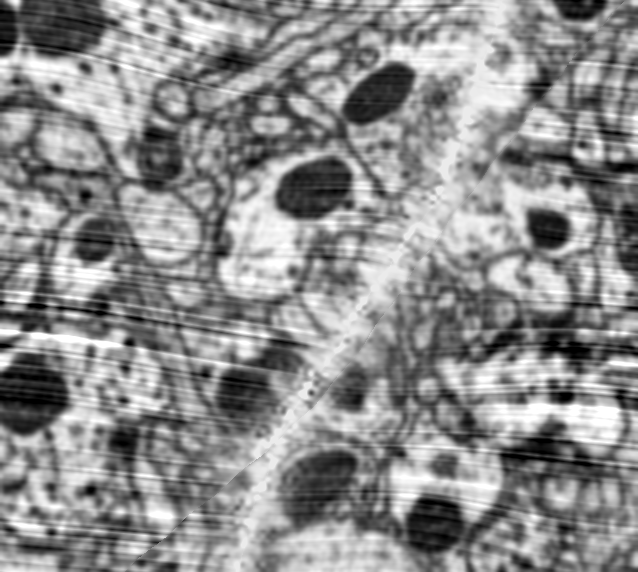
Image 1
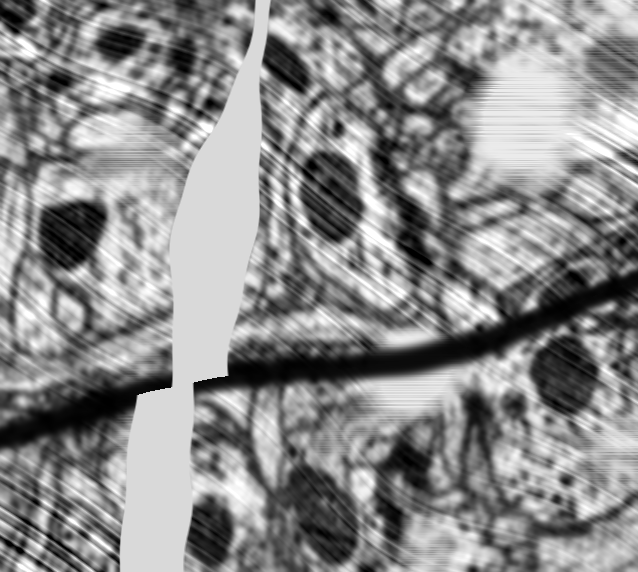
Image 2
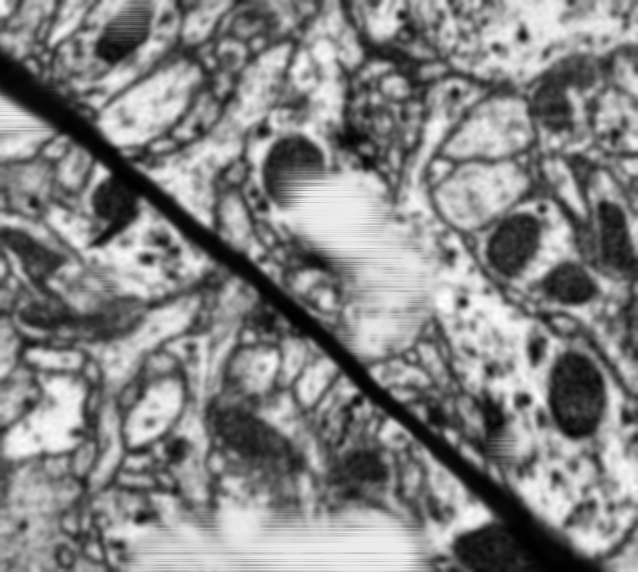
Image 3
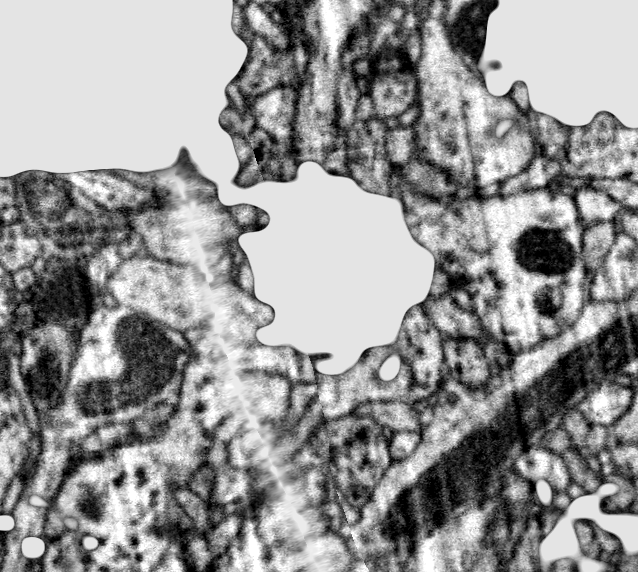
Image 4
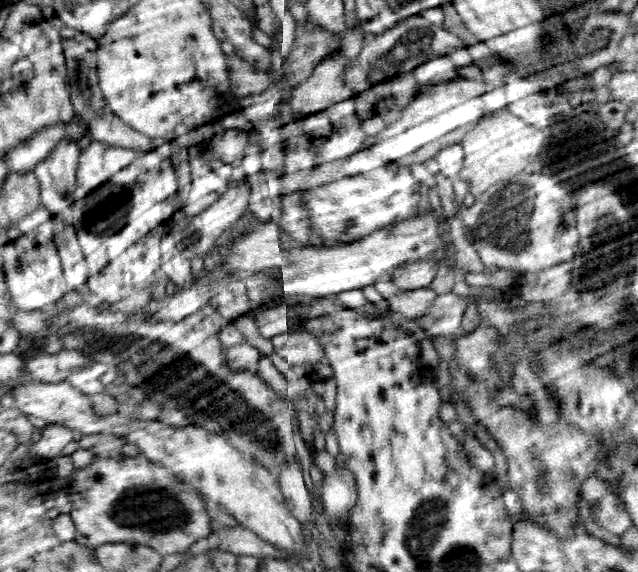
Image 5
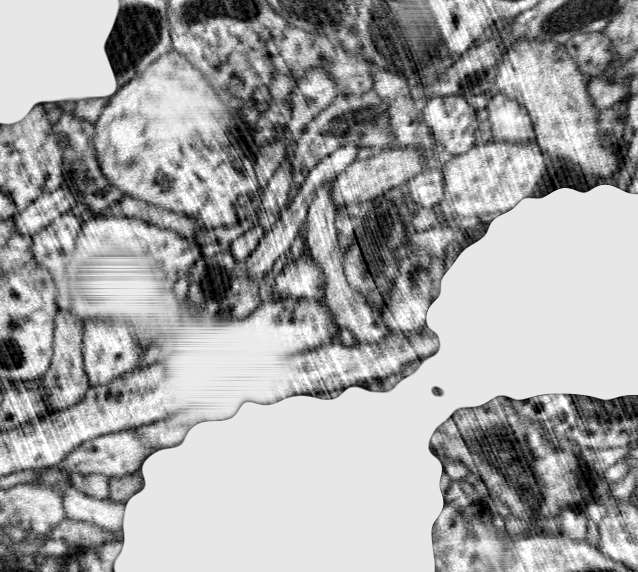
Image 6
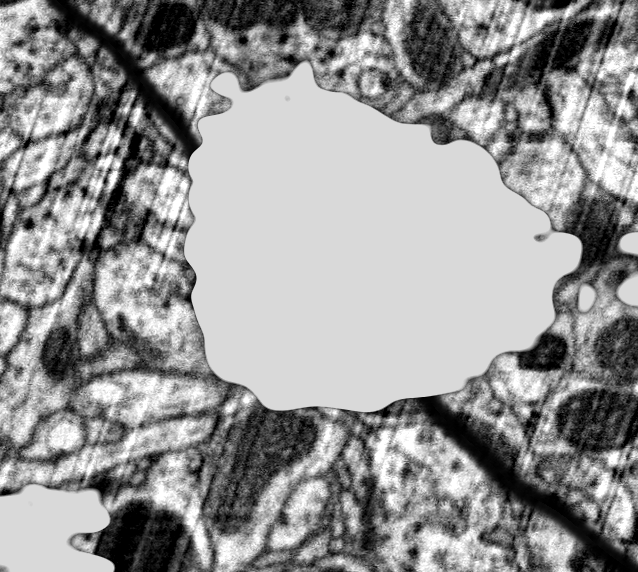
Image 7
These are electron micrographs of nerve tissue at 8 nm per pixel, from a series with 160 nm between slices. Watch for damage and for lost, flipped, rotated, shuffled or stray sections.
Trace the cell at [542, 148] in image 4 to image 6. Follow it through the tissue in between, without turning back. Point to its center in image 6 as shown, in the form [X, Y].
[75, 137]

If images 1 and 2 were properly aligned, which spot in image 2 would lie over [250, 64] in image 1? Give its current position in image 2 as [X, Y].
[439, 65]

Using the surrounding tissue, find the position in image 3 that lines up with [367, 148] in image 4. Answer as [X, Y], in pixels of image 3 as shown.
[283, 86]

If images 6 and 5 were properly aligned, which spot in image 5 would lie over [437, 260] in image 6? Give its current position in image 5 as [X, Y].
[461, 225]

